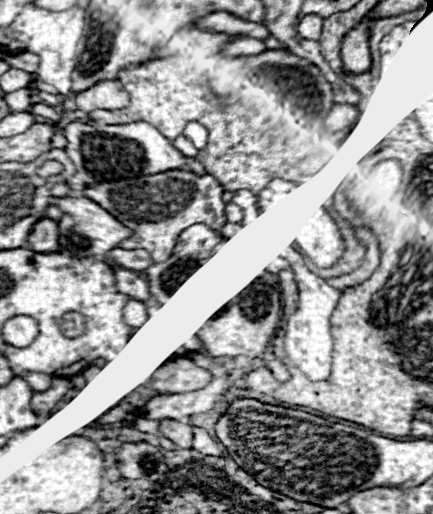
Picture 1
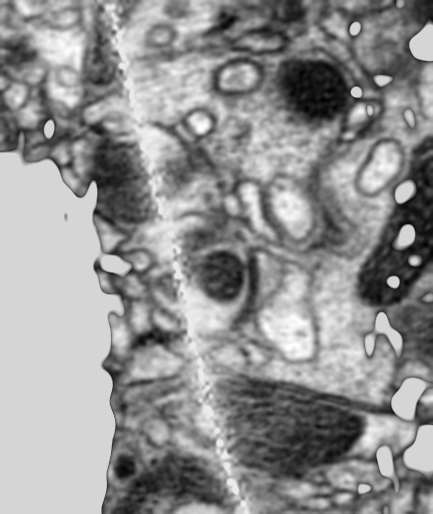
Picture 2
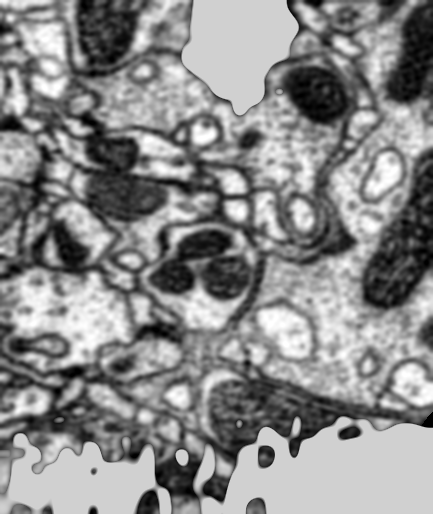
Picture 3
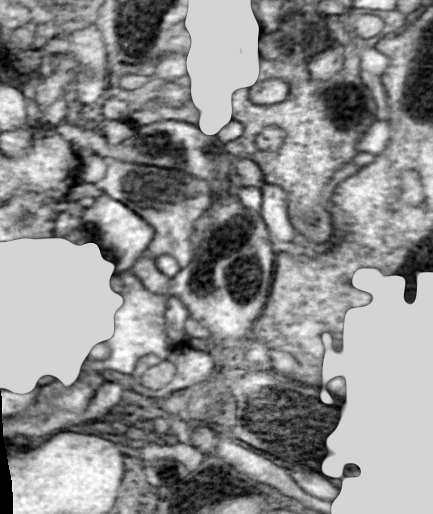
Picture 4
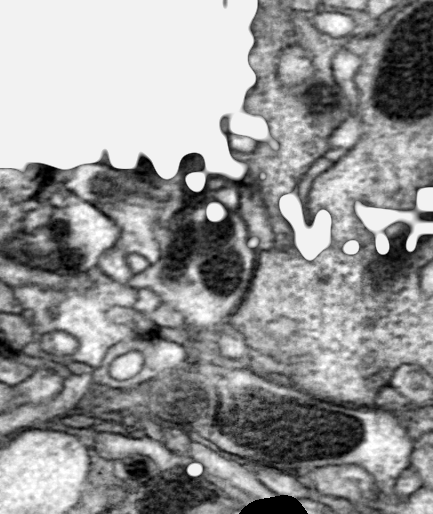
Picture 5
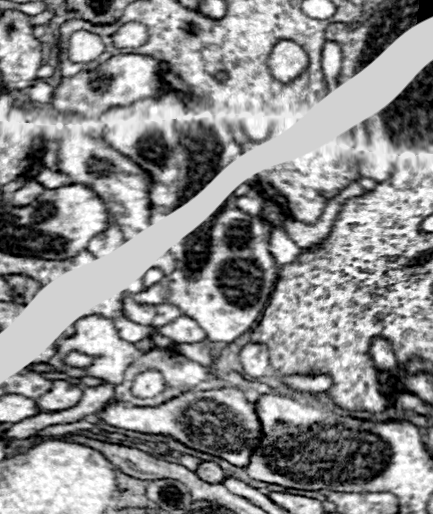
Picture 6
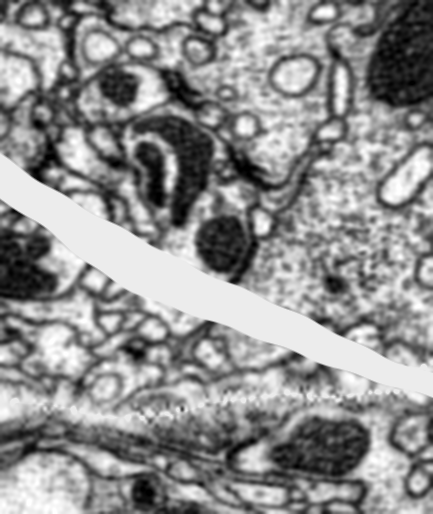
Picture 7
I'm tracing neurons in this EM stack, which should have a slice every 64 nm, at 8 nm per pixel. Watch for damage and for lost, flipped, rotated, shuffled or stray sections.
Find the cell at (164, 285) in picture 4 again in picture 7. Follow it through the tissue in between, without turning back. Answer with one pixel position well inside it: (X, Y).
(96, 278)

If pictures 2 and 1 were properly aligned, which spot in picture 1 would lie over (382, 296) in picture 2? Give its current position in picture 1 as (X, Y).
(389, 326)

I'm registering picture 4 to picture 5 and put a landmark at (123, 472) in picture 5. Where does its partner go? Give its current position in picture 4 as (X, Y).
(157, 480)

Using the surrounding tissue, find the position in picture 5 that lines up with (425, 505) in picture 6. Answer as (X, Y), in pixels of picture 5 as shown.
(395, 481)

